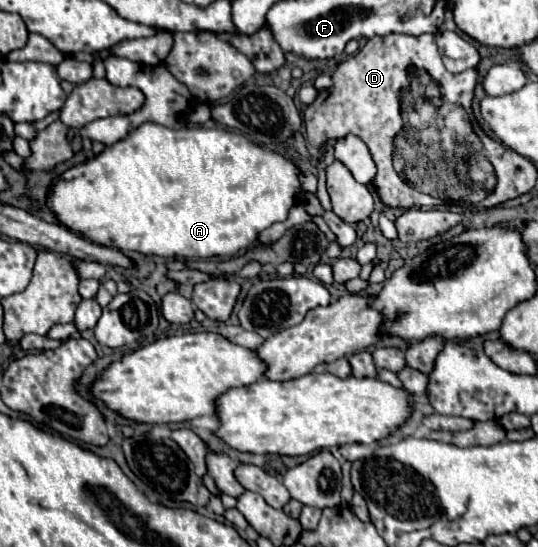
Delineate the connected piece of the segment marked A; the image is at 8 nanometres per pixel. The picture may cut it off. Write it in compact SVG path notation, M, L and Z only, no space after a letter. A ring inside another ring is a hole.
M145 123L129 133L125 141L109 145L85 165L59 175L51 187L47 205L63 225L105 247L183 259L227 257L253 245L257 235L273 223L287 219L297 199L301 201L303 189L299 175L301 169L295 163L239 133L217 127L169 129L157 123Z

